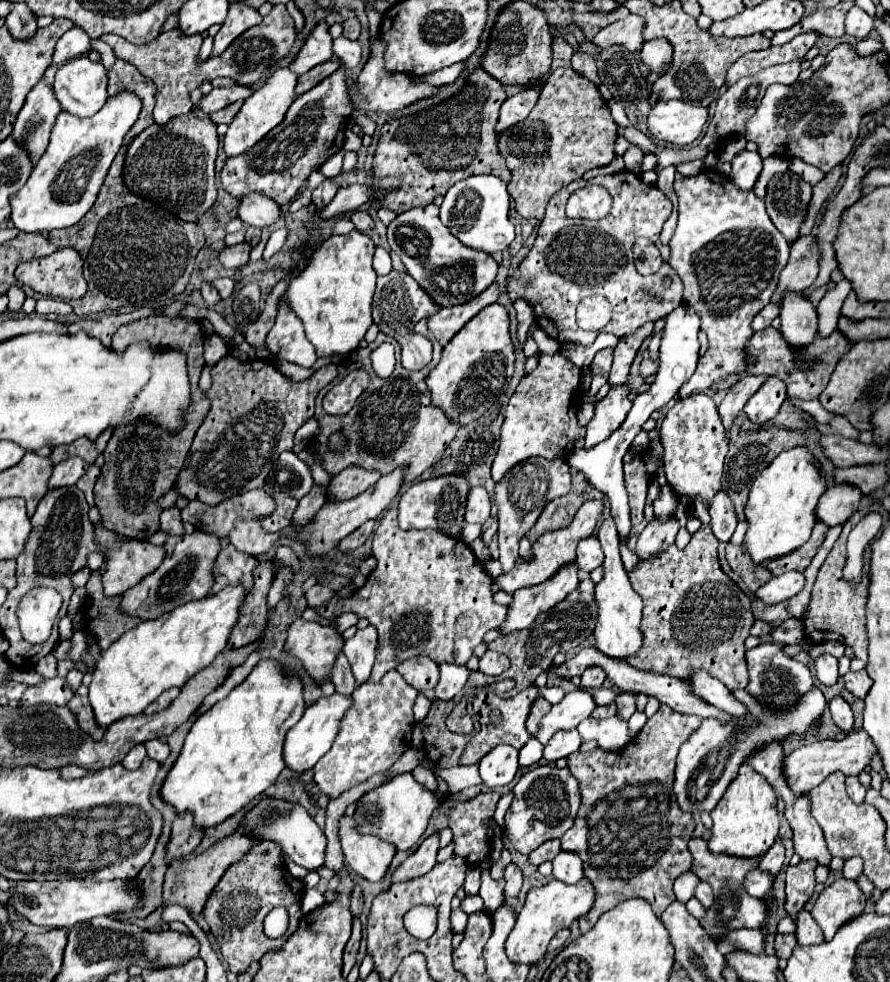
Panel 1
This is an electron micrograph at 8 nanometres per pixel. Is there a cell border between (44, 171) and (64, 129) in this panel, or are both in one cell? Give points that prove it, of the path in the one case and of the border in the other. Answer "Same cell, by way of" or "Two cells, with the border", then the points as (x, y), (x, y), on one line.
Same cell, by way of (58, 150)

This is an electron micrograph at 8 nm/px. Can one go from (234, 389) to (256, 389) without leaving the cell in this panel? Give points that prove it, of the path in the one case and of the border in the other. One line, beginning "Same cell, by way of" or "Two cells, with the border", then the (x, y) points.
Same cell, by way of (251, 384)

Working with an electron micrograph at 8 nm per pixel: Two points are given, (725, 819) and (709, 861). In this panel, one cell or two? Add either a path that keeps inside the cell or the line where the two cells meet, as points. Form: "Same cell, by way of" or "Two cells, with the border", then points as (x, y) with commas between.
Two cells, with the border (708, 841), (708, 847), (709, 850), (711, 850), (711, 852), (725, 853), (728, 855), (735, 855), (747, 858), (762, 856)

